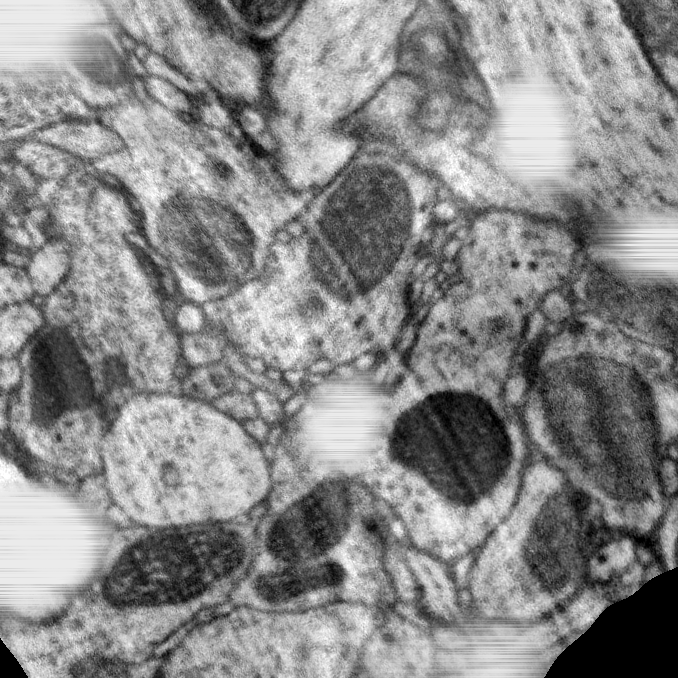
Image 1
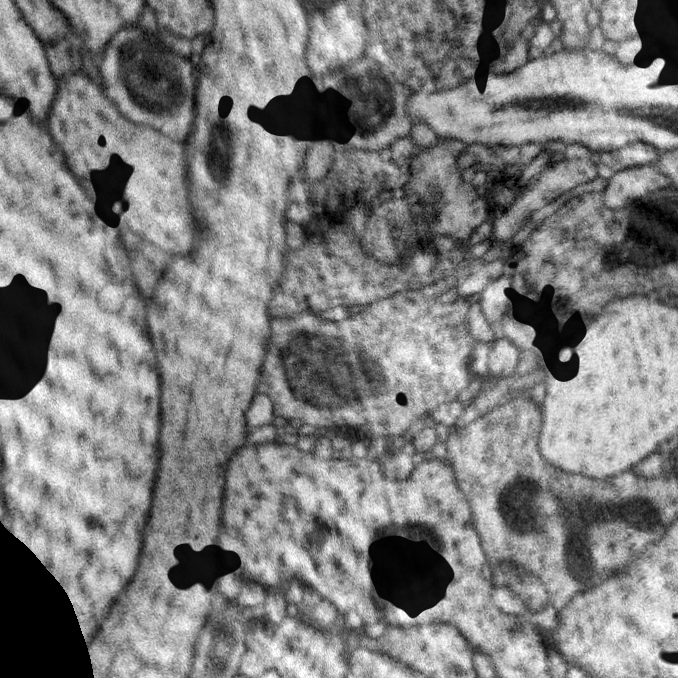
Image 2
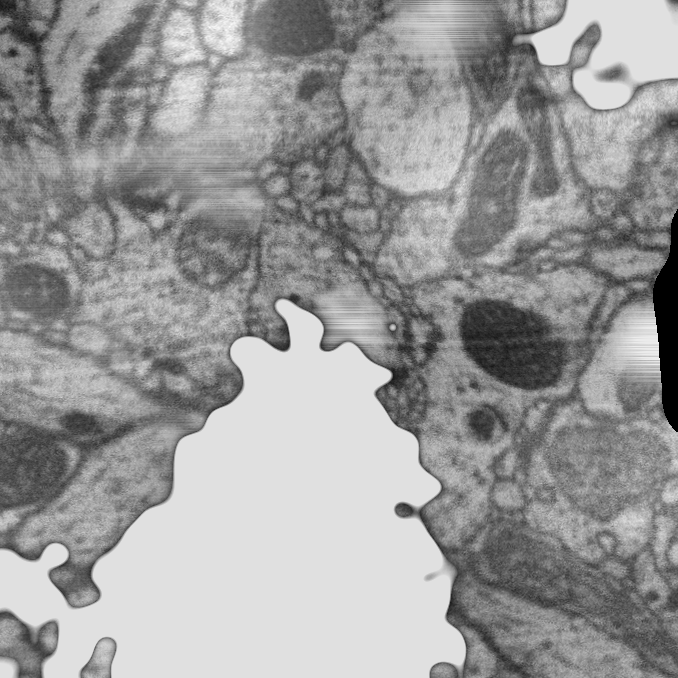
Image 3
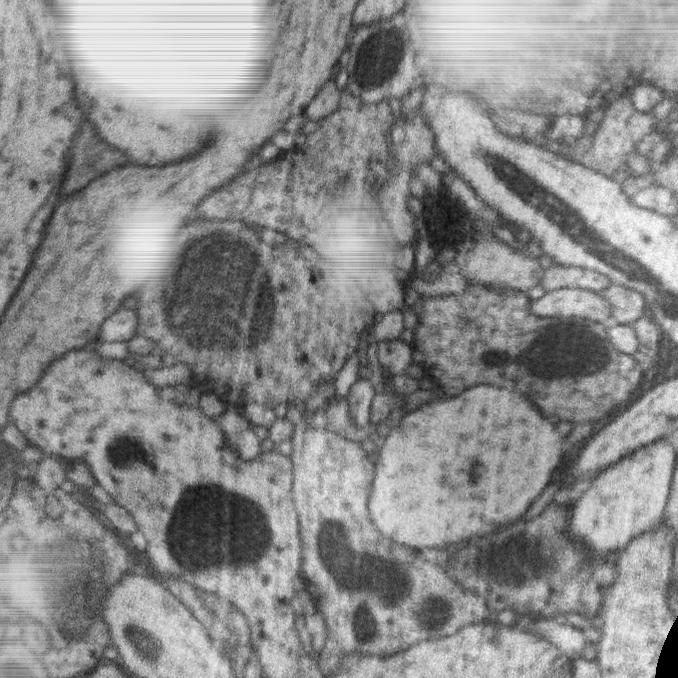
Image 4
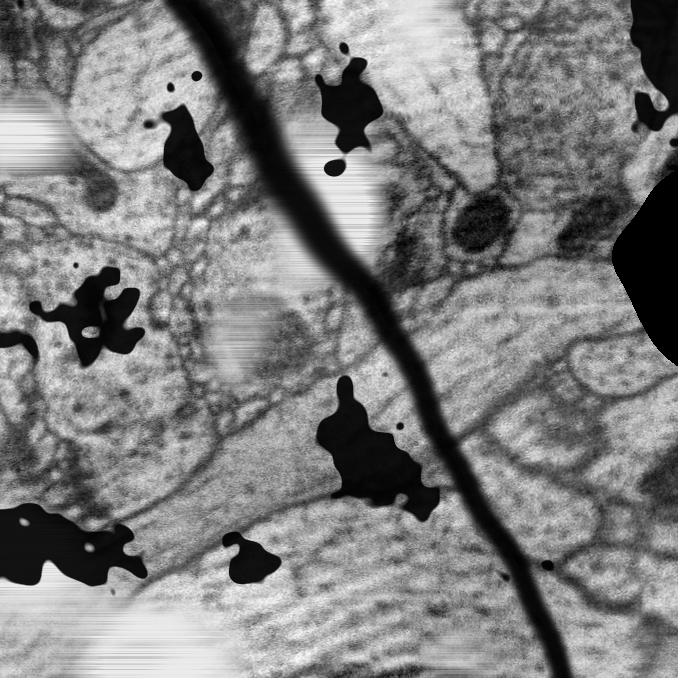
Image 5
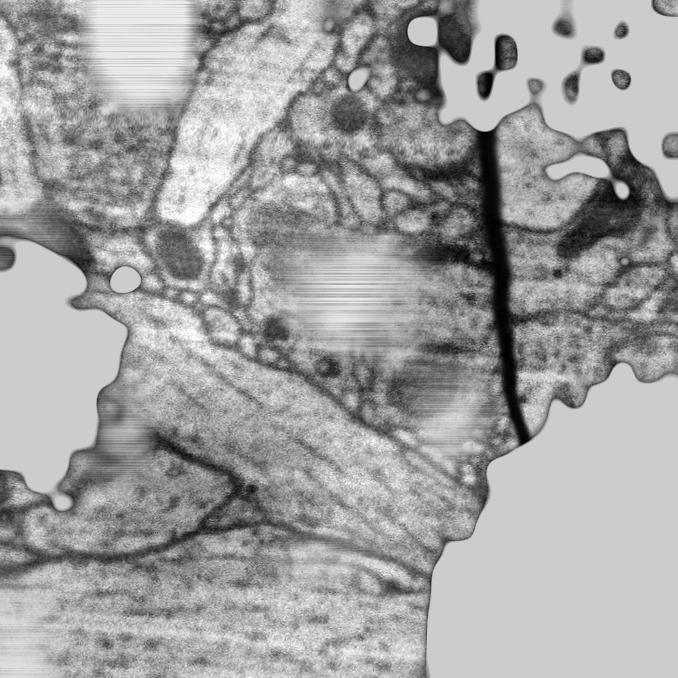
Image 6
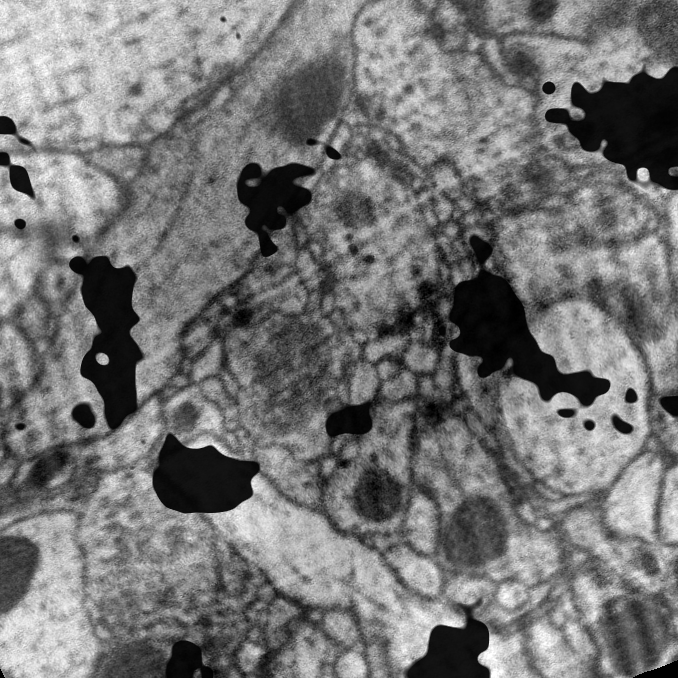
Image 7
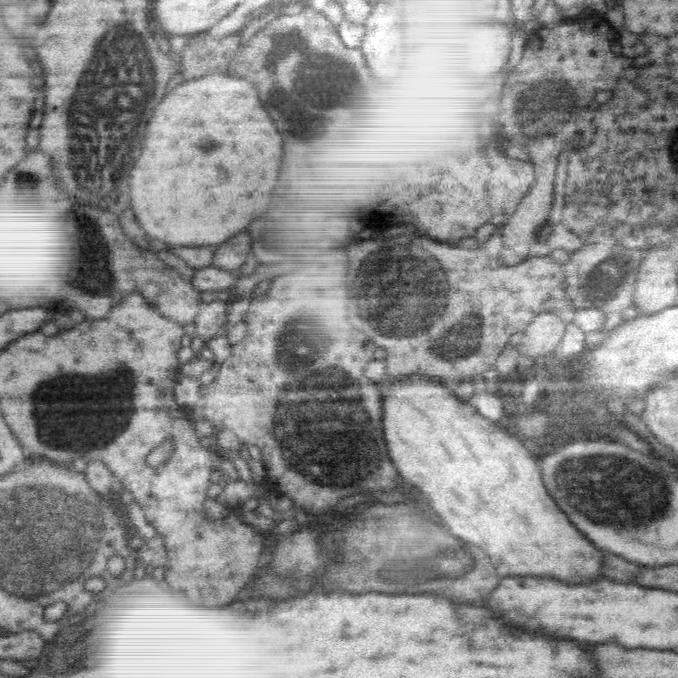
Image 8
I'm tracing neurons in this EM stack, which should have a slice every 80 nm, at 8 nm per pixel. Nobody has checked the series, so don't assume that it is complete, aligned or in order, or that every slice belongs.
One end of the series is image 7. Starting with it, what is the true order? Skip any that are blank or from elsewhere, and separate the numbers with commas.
7, 6, 5, 2, 4, 3, 1, 8

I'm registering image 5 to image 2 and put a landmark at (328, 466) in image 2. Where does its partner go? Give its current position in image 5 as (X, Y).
(178, 374)

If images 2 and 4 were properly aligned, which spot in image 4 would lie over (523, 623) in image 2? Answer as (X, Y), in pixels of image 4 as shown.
(301, 645)

